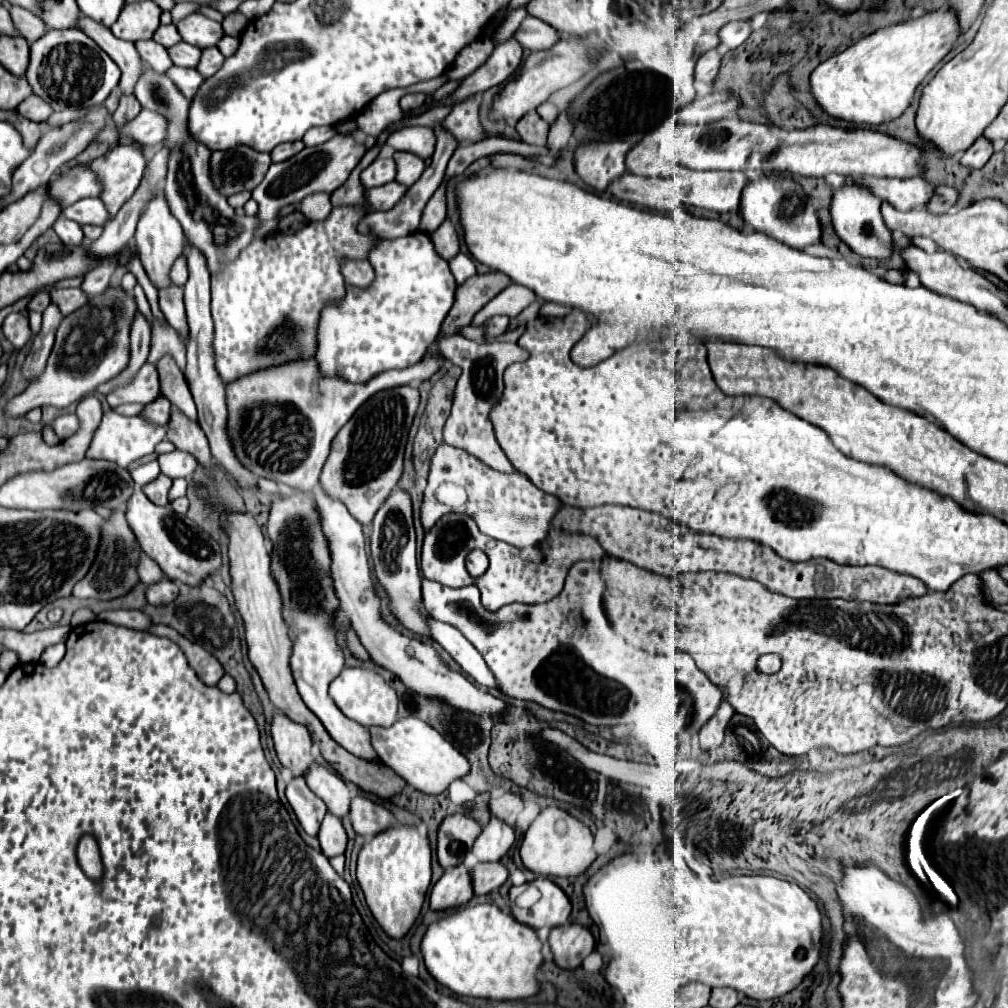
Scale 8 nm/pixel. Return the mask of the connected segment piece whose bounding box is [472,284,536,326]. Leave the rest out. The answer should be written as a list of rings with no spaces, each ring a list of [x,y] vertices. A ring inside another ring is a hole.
[[[512,284],[508,288],[504,288],[498,296],[494,296],[480,312],[478,316],[474,318],[474,326],[480,326],[486,318],[494,316],[494,314],[506,314],[506,316],[518,316],[536,296],[524,288],[524,286],[518,286],[518,284]]]

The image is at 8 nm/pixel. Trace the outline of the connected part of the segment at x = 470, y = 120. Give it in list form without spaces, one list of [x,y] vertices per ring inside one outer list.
[[[468,98],[464,102],[458,102],[452,112],[444,118],[444,126],[452,128],[452,134],[456,136],[458,144],[464,142],[478,142],[482,140],[482,128],[478,122],[478,102],[476,98]]]

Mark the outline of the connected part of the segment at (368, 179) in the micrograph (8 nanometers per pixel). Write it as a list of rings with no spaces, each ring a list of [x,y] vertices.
[[[392,156],[388,158],[376,158],[362,174],[360,180],[366,188],[376,188],[376,186],[384,186],[388,182],[392,182],[396,178],[396,162]]]

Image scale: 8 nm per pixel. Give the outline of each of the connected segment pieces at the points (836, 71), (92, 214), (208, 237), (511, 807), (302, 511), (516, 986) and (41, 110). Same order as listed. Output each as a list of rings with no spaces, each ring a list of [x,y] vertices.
[[[952,10],[930,12],[918,20],[882,28],[848,50],[822,62],[810,76],[810,92],[824,114],[854,124],[878,126],[902,116],[918,84],[960,38]]]
[[[80,200],[80,204],[74,204],[64,212],[68,220],[78,222],[80,226],[84,224],[94,224],[94,226],[104,226],[112,220],[110,212],[106,210],[102,200]]]
[[[146,66],[138,78],[134,94],[142,108],[158,112],[168,122],[166,138],[162,140],[162,146],[170,150],[164,194],[168,196],[172,214],[180,220],[184,232],[188,232],[192,244],[198,244],[198,248],[208,256],[208,270],[212,272],[212,268],[220,268],[220,260],[232,260],[232,256],[236,256],[236,252],[240,252],[240,248],[244,248],[254,238],[252,228],[256,228],[256,224],[252,224],[252,220],[238,220],[226,198],[220,196],[216,188],[212,188],[212,180],[208,180],[210,150],[188,130],[188,112],[192,100],[186,98],[166,74],[160,74],[150,66]]]
[[[506,792],[500,798],[492,798],[490,800],[490,812],[500,816],[510,826],[516,822],[518,814],[522,812],[522,808],[524,808],[522,798],[518,794],[512,794],[512,792]]]
[[[296,490],[294,494],[274,498],[268,514],[268,536],[272,540],[272,576],[278,584],[282,606],[288,610],[290,628],[292,628],[292,656],[290,668],[298,686],[298,692],[304,704],[320,718],[328,734],[344,746],[348,752],[360,758],[378,760],[372,746],[368,730],[350,720],[336,708],[334,700],[328,694],[330,682],[344,670],[344,650],[336,638],[336,612],[340,610],[340,600],[334,590],[330,576],[332,556],[328,554],[328,540],[322,532],[322,518],[316,506],[312,492]]]
[[[496,904],[448,908],[440,920],[426,928],[420,950],[434,980],[458,996],[516,1000],[538,992],[536,972],[544,958],[536,930],[500,912]]]
[[[36,94],[28,96],[16,110],[22,116],[26,116],[28,120],[32,120],[32,122],[46,122],[52,116],[52,112],[54,112],[52,106],[46,100],[42,100],[40,96],[36,96]]]

